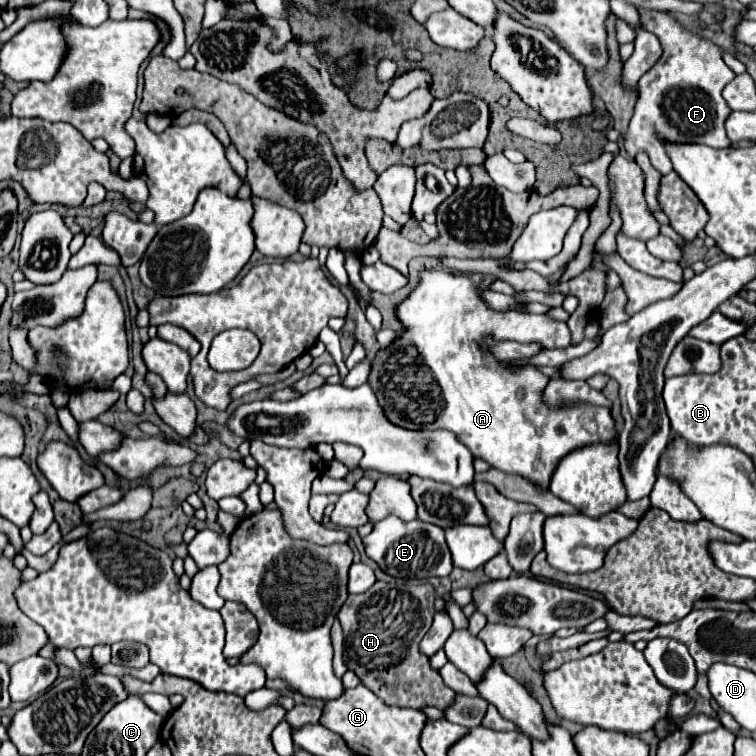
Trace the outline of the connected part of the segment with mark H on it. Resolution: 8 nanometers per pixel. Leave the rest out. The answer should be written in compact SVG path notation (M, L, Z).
M377 581L361 595L349 595L339 609L337 619L345 635L345 665L361 683L383 697L385 705L397 707L439 707L447 709L455 703L455 693L443 683L437 669L429 665L429 657L419 651L419 641L433 621L435 589L429 583L405 585Z

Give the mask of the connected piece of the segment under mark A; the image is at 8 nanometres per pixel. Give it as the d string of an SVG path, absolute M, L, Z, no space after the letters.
M437 269L421 273L419 287L397 307L397 315L405 325L405 333L391 347L379 351L373 357L373 369L369 375L369 383L391 423L405 429L425 429L425 425L427 429L449 429L469 447L473 457L487 461L493 469L503 473L513 473L525 477L527 481L537 481L541 489L549 489L547 485L555 467L571 451L593 443L613 443L617 439L619 433L607 407L577 405L559 411L547 409L541 403L541 391L549 377L543 377L531 365L511 373L487 351L483 343L485 335L493 335L496 341L535 342L543 349L563 349L571 345L571 331L565 323L545 315L491 311L479 299L477 289L467 277Z

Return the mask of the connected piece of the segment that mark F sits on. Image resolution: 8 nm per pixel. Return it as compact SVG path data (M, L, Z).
M666 12L639 13L643 27L657 35L663 47L663 55L639 79L639 99L629 123L629 131L625 135L625 149L631 157L635 157L641 149L647 151L653 167L665 175L671 171L671 161L659 139L679 143L705 143L715 149L731 145L723 127L731 109L723 101L721 91L735 79L735 73L725 65L723 49L719 45L689 33Z

